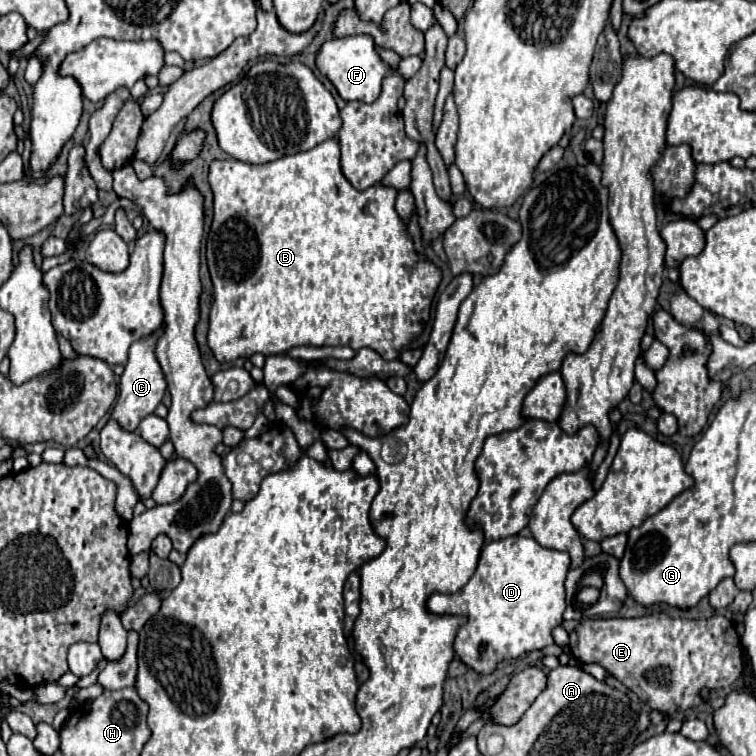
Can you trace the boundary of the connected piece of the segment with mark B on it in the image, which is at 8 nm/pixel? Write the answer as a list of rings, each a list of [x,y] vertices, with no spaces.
[[[329,138],[321,142],[319,146],[297,152],[291,156],[283,156],[279,160],[267,162],[267,164],[245,164],[241,160],[229,158],[229,160],[213,160],[209,170],[209,184],[213,188],[215,196],[215,218],[209,230],[207,238],[207,264],[213,280],[213,292],[215,300],[209,312],[209,348],[213,350],[215,358],[219,362],[233,362],[241,356],[251,356],[255,352],[263,356],[281,354],[285,350],[291,350],[295,346],[351,346],[353,350],[359,348],[373,348],[377,350],[385,360],[395,360],[401,350],[411,344],[425,328],[431,312],[431,302],[437,292],[437,286],[441,282],[441,268],[437,268],[431,260],[417,254],[413,246],[413,238],[407,232],[405,220],[395,212],[395,198],[399,194],[397,188],[375,184],[367,190],[355,190],[351,182],[343,176],[341,164],[339,164],[339,140]]]

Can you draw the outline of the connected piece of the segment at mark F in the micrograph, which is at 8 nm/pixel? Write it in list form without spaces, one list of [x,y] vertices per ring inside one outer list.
[[[367,34],[359,36],[345,36],[345,38],[333,38],[325,42],[317,54],[317,66],[321,74],[325,74],[343,100],[361,100],[361,102],[373,102],[381,94],[381,82],[391,70],[387,62],[381,60],[379,52],[375,50],[375,40]]]

